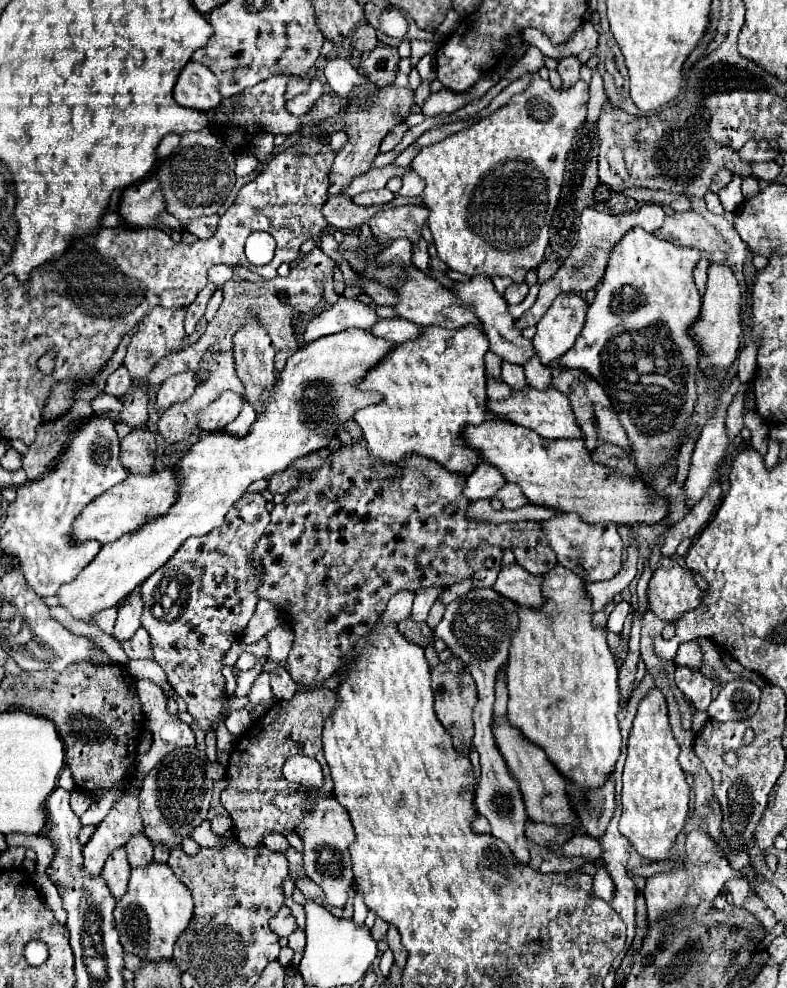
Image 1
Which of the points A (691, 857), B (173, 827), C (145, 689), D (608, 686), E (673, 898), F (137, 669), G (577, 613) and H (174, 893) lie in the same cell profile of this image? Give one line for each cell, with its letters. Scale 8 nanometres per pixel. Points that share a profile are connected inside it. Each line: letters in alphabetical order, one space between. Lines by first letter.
A E
B
C
D G
F
H

